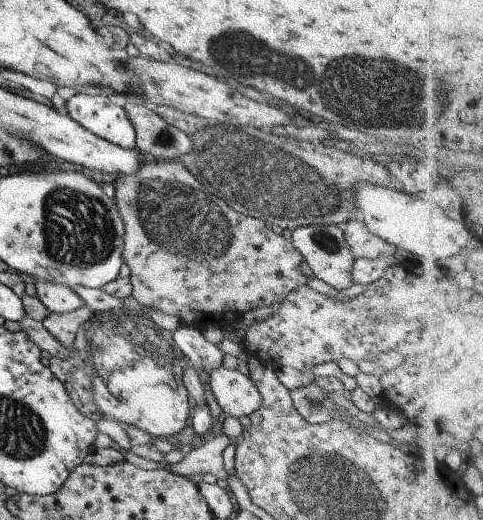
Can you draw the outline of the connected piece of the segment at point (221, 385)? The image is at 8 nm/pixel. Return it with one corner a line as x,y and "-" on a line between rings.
220,366
208,378
215,402
225,415
237,419
253,414
261,406
259,391
248,375

